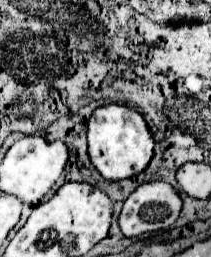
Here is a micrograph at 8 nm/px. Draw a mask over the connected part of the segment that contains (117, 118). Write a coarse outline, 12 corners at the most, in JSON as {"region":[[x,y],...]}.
{"region":[[104,105],[88,123],[88,153],[104,179],[142,173],[154,157],[144,117]]}

